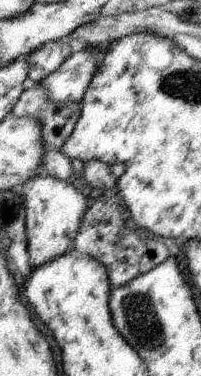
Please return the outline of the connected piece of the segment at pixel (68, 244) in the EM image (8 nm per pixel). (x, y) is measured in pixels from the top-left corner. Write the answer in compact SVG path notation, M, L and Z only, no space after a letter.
M39 175L22 187L28 207L28 239L30 263L34 268L63 257L76 248L84 217L91 198L71 182L55 176Z

